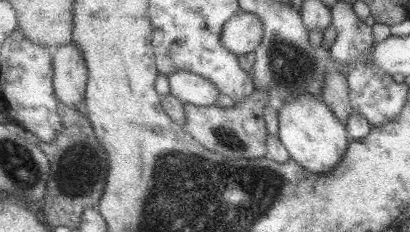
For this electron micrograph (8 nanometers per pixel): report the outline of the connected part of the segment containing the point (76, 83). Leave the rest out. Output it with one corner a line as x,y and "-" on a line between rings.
72,42
58,46
51,56
54,96
65,107
76,107
84,101
87,81
83,56

